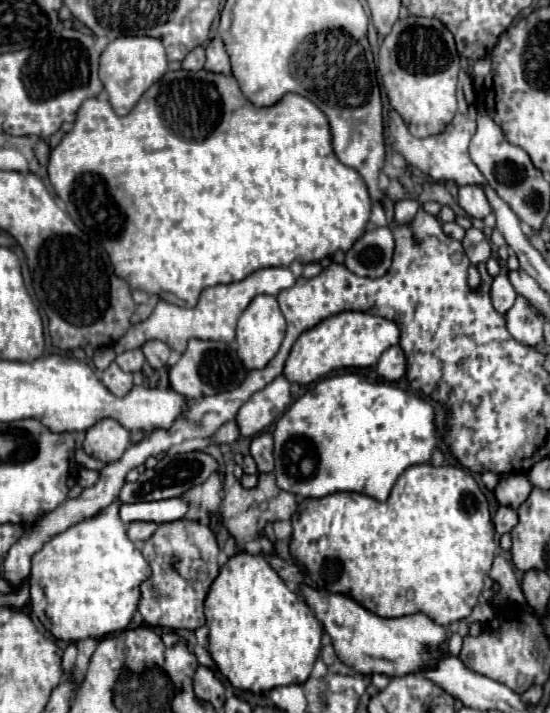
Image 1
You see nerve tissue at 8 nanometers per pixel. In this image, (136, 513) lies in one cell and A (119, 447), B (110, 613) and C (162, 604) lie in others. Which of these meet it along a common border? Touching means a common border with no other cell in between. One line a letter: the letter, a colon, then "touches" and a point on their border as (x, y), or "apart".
A: apart
B: touches (119, 517)
C: touches (170, 521)

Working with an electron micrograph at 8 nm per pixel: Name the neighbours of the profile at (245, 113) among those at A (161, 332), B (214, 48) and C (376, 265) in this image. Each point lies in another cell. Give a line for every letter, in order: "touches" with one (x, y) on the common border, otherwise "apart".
A: touches (236, 281)
B: touches (217, 72)
C: touches (358, 238)

